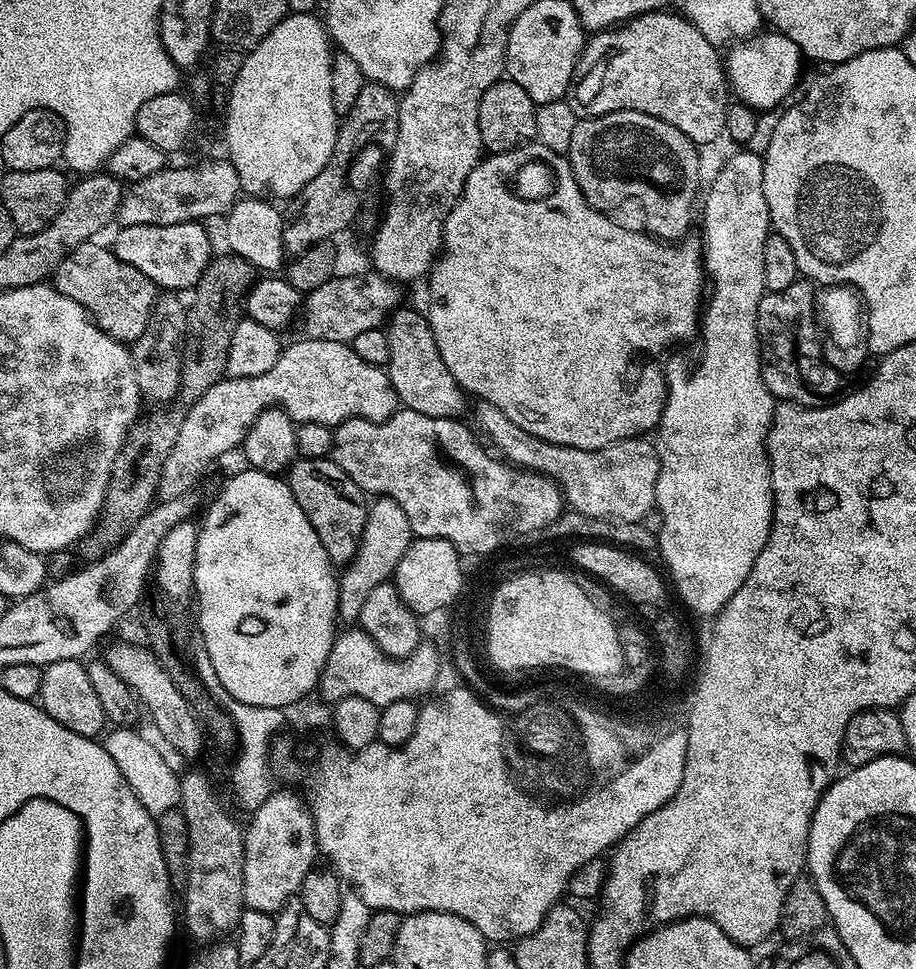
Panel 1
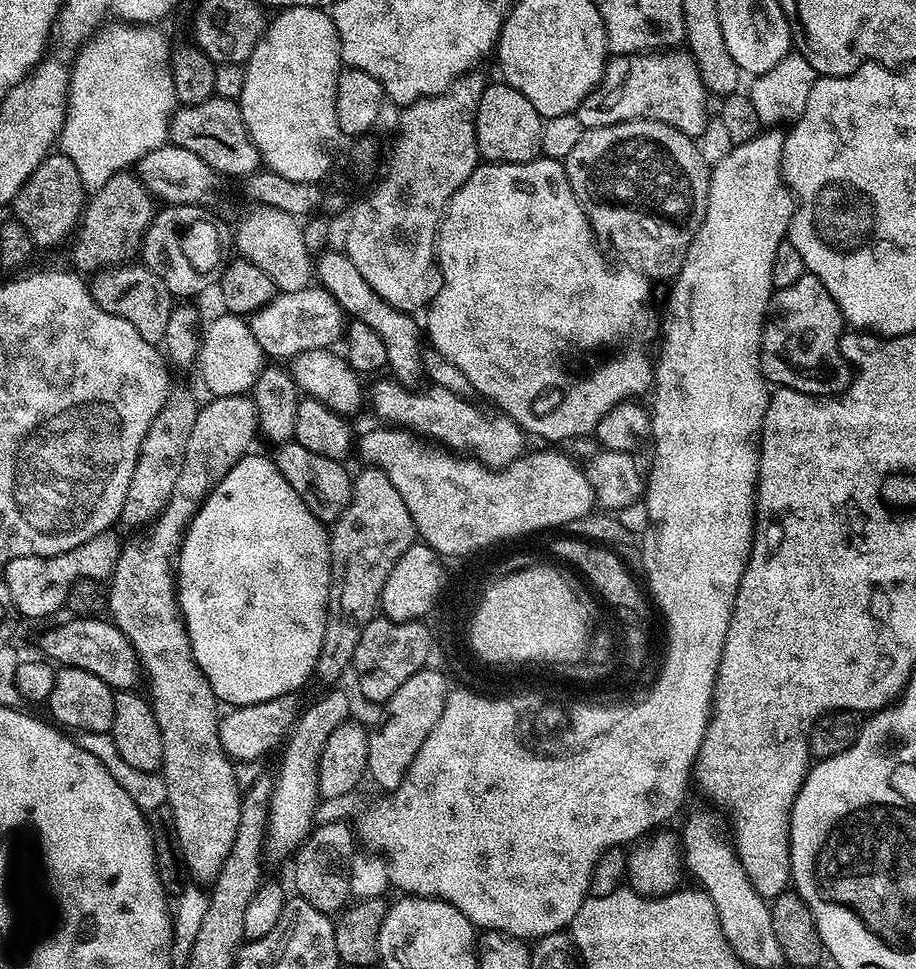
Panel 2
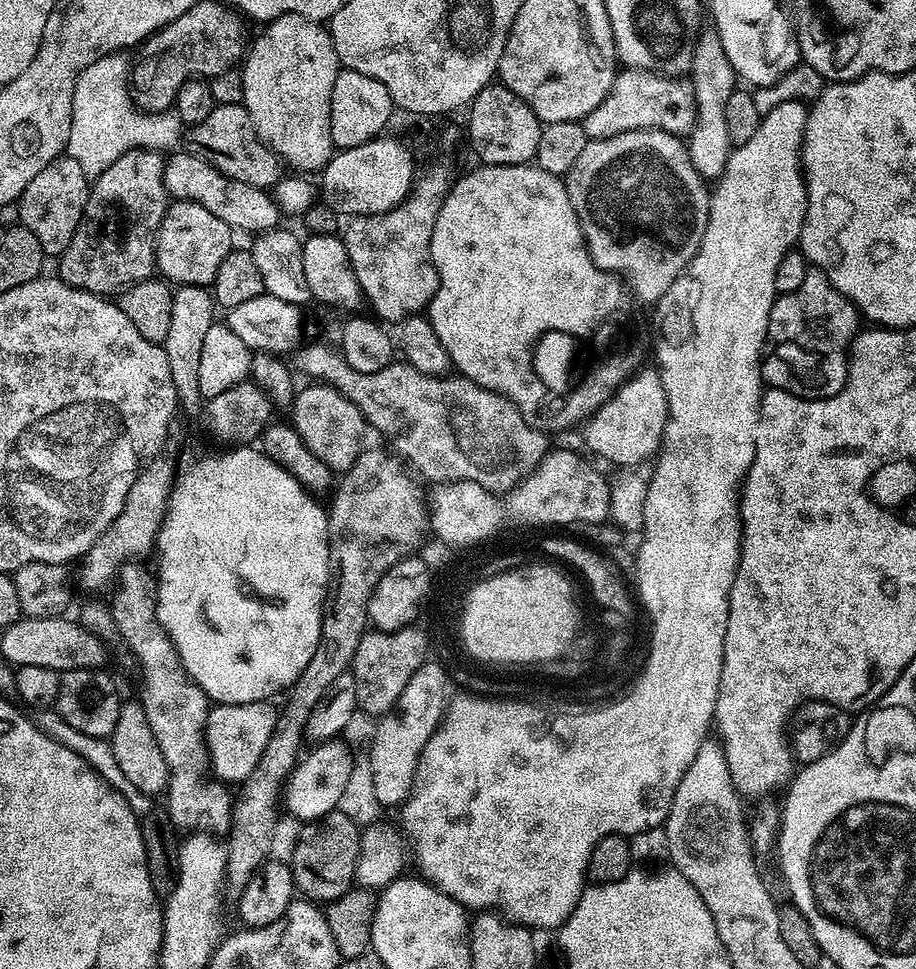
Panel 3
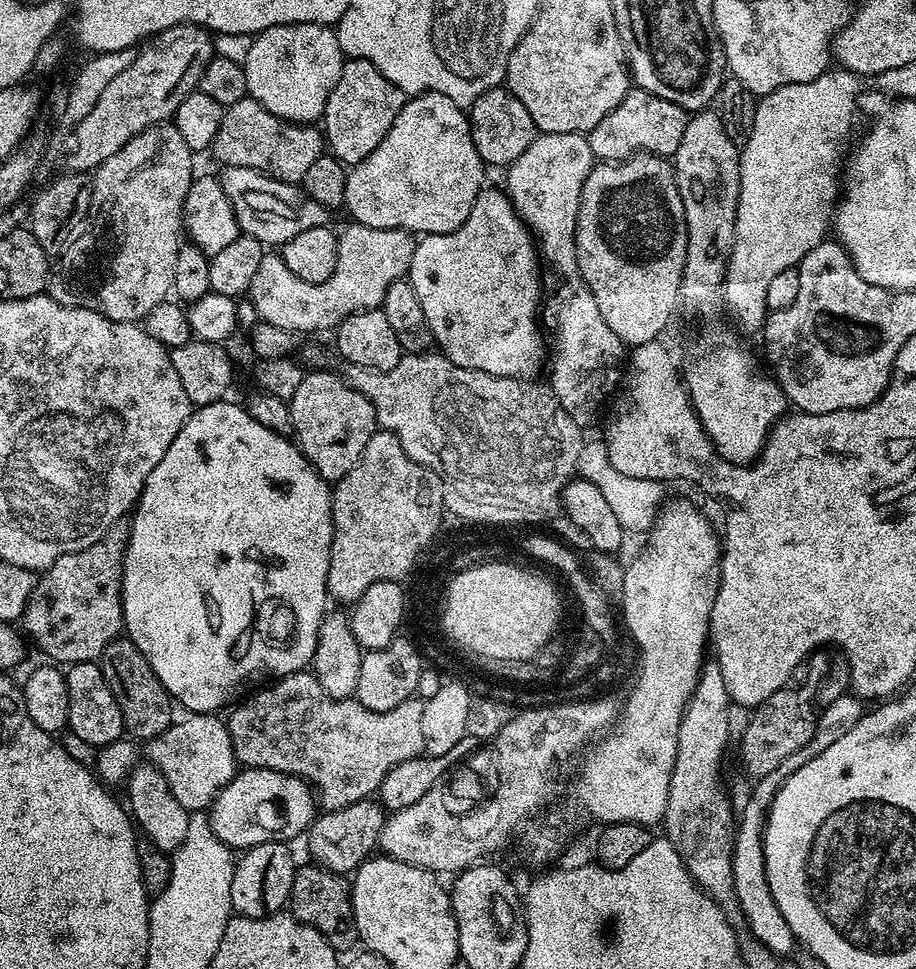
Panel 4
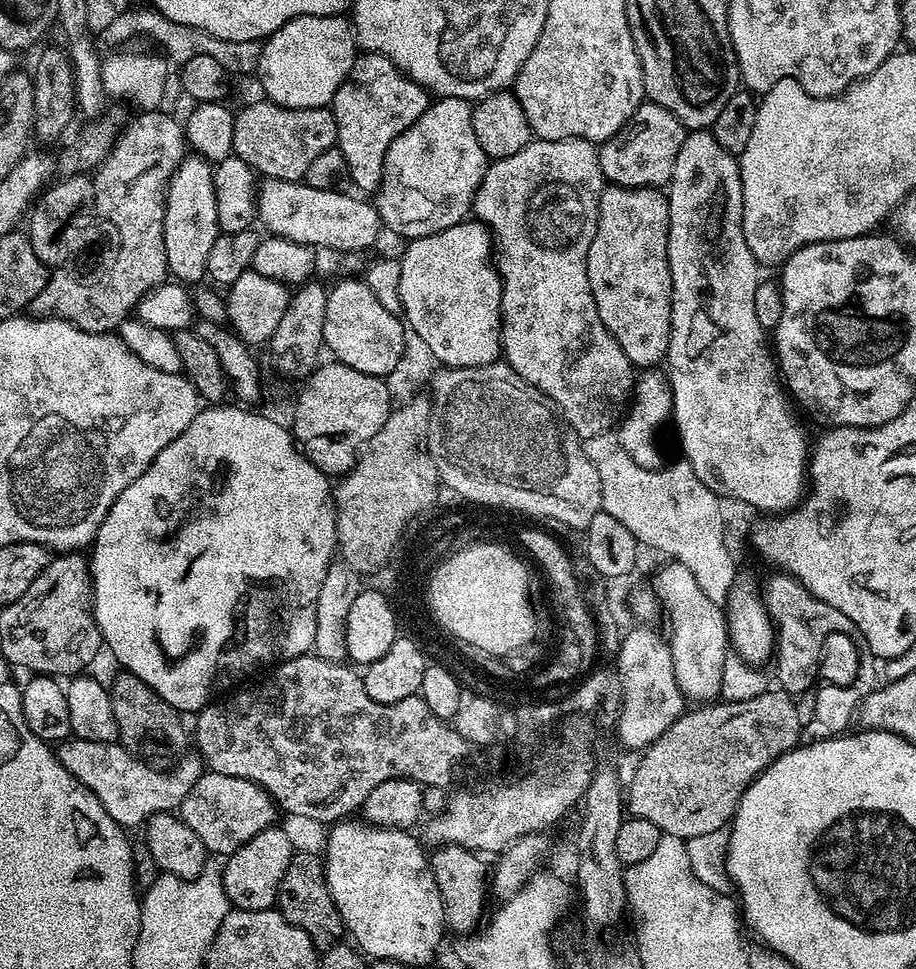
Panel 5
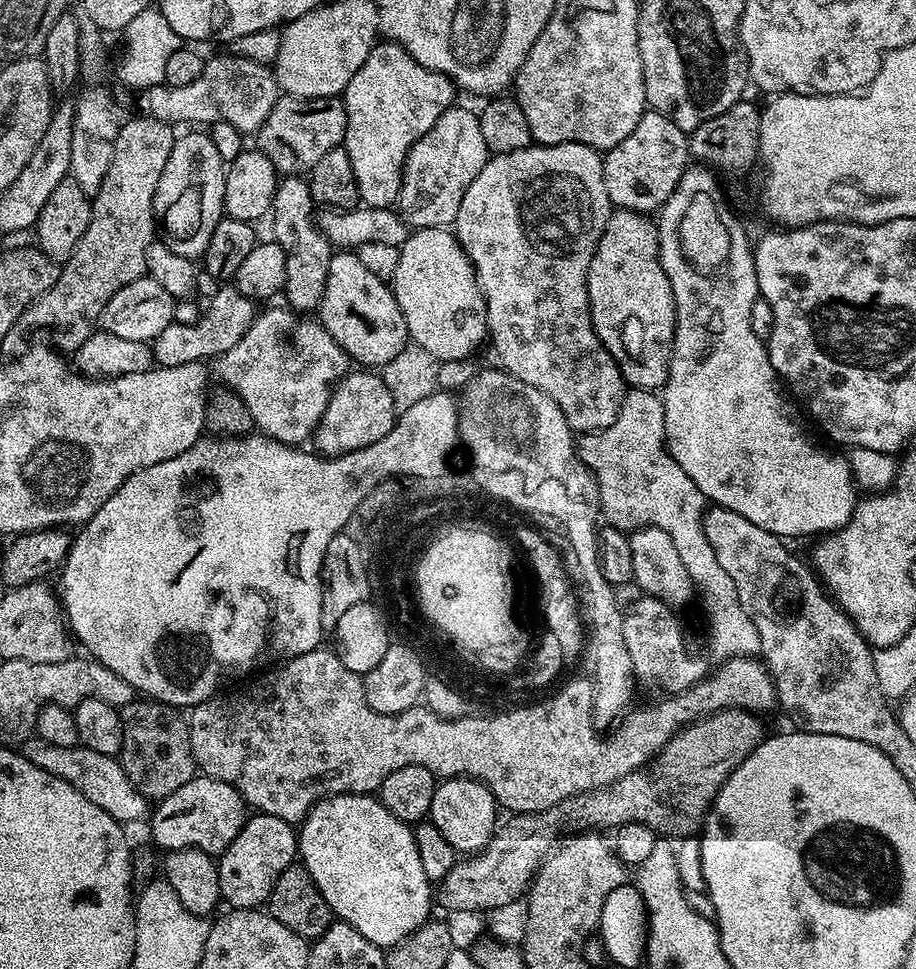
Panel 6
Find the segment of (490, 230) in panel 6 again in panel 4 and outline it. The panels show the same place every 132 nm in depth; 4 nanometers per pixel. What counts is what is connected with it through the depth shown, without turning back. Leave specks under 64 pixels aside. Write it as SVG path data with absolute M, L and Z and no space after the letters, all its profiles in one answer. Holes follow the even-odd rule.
M546 132L538 134L530 146L526 146L523 154L512 164L507 165L508 185L506 191L508 199L516 208L516 214L528 225L534 233L535 243L538 245L539 255L543 263L548 264L564 279L560 288L560 296L552 296L543 301L542 324L552 331L552 344L556 347L556 357L552 360L552 384L550 391L556 400L566 410L566 414L575 424L587 426L596 420L600 407L617 391L618 372L612 368L621 367L626 356L626 345L620 341L618 334L606 326L602 314L598 314L598 302L594 302L594 294L580 279L576 270L576 223L578 222L578 206L582 198L582 186L594 167L594 157L590 150L587 135L571 132L570 134L554 134Z

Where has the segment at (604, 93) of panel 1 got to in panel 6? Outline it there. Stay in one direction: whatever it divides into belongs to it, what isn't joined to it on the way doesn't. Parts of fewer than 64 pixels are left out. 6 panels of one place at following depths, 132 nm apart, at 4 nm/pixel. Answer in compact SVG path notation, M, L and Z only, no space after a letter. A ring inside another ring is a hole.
M648 110L638 122L638 126L634 126L634 130L630 130L630 134L626 134L626 138L622 138L622 142L618 142L618 146L607 149L603 153L602 159L606 194L612 199L613 205L617 209L628 208L632 212L652 214L663 208L670 198L670 194L674 194L684 169L689 167L690 140L670 117L655 110Z

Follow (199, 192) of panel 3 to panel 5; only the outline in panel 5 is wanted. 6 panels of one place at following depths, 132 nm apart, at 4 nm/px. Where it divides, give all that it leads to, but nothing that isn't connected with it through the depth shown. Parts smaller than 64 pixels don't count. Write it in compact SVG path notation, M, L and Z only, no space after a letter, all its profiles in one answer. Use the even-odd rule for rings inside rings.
M265 179L256 189L256 214L259 223L268 227L273 236L281 236L299 244L310 244L317 250L333 248L336 252L360 252L368 248L382 233L382 225L375 207L368 204L359 195L347 196L347 191L331 192L330 190L314 190L314 186L295 180Z

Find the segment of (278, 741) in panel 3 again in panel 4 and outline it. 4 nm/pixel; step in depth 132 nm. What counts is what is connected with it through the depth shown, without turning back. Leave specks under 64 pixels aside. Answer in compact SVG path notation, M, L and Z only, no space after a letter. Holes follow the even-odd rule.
M377 430L370 442L366 442L366 450L362 450L362 458L358 458L354 470L335 481L331 489L332 553L328 595L335 603L337 600L340 606L355 604L379 580L403 581L400 572L412 564L416 548L420 548L420 544L424 544L432 536L433 529L436 529L437 516L440 515L440 484L437 484L431 472L408 463L394 436L393 432Z

